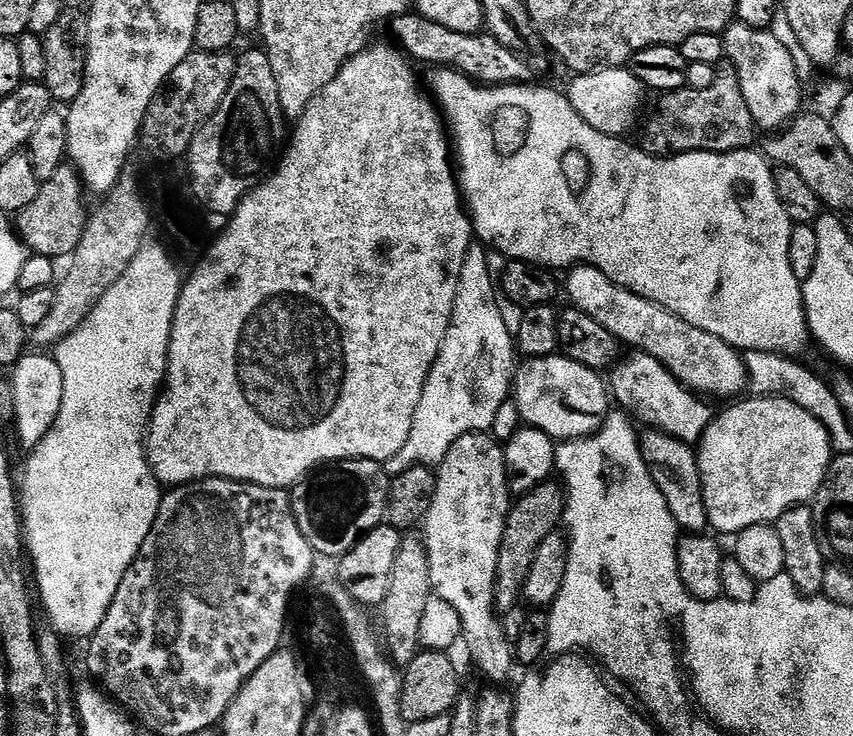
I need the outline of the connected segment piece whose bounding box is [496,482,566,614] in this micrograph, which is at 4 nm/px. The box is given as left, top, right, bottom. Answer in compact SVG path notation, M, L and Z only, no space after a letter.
M545 482L530 492L525 492L520 500L511 505L508 521L504 527L502 546L498 554L498 570L496 571L496 610L503 614L514 610L522 600L524 587L530 576L535 555L542 546L543 539L561 527L564 518L566 492L559 483Z

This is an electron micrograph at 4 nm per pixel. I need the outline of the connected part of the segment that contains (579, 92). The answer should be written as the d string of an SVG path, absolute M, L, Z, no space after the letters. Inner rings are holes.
M627 67L601 68L599 72L586 72L571 77L572 85L566 88L568 100L574 110L594 130L607 136L627 137L628 131L641 119L640 107L644 104L646 89L644 83ZM640 116L640 117L639 117Z

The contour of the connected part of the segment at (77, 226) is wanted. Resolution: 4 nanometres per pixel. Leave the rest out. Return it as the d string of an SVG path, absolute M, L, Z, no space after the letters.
M64 162L54 171L54 176L41 183L38 198L26 206L26 210L18 213L14 220L15 231L25 246L37 256L51 258L71 257L84 233L84 225L90 219L89 209L84 209L84 192L86 185L80 173L71 163Z

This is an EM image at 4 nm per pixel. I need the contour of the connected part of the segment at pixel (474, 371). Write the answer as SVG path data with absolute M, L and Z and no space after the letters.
M474 246L466 254L460 285L456 291L452 321L446 330L446 338L442 342L438 358L428 375L426 386L422 390L418 410L414 410L410 438L406 438L406 446L402 446L402 450L398 450L398 454L390 462L393 473L405 472L413 466L439 465L440 461L446 458L450 446L458 442L458 438L469 436L472 432L487 433L494 422L494 414L498 414L498 406L510 399L514 388L514 373L518 368L518 349L514 343L513 329L508 329L504 312L496 305L498 284L494 279L494 272L492 276L487 254L489 255L480 246Z

